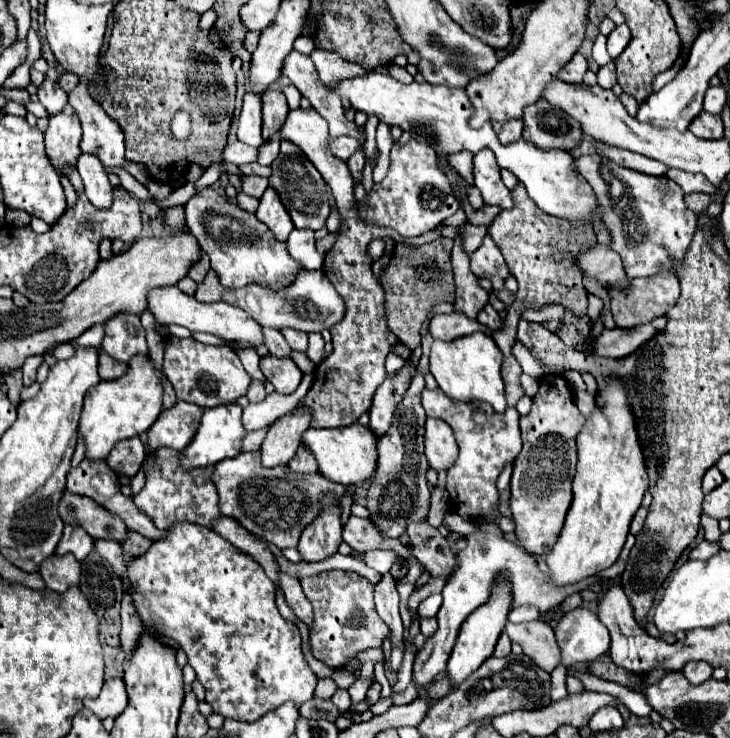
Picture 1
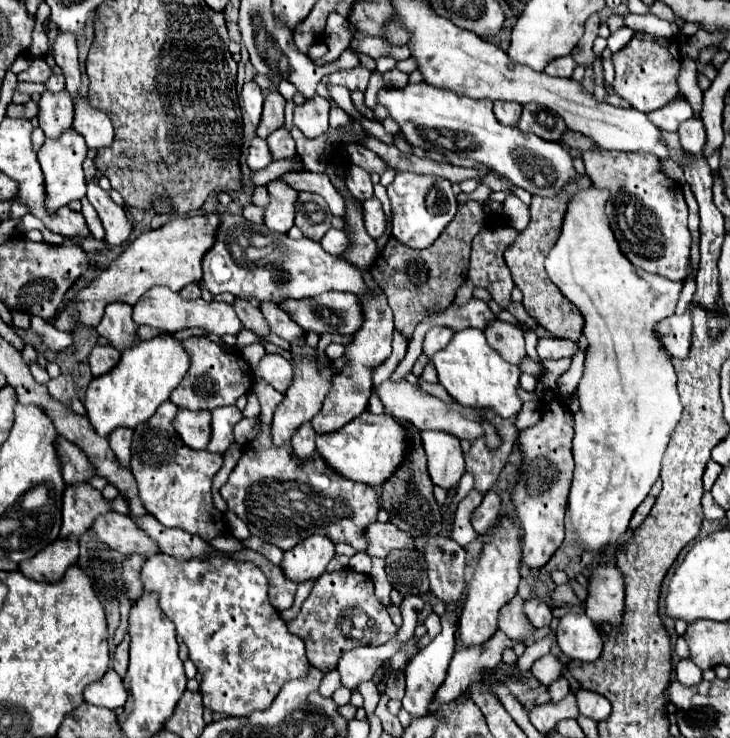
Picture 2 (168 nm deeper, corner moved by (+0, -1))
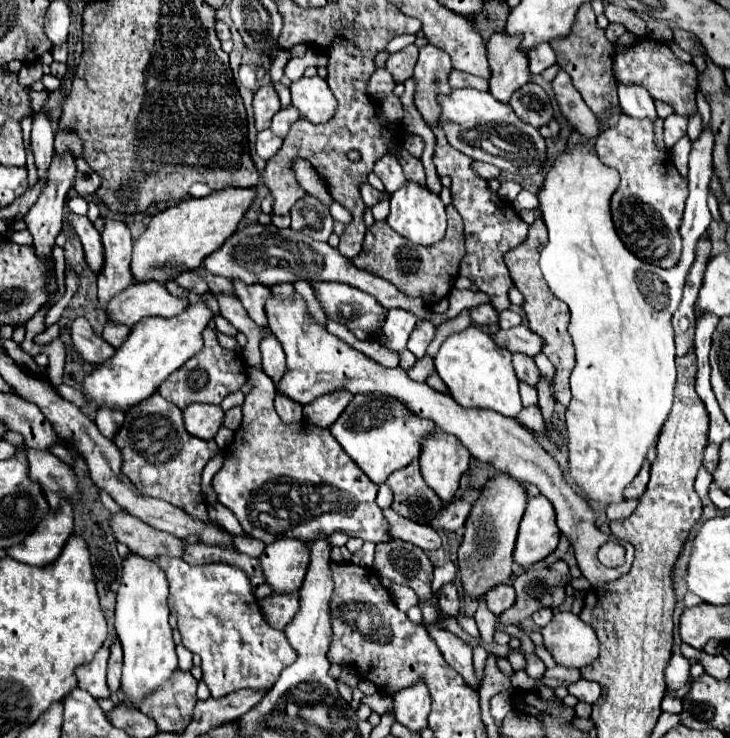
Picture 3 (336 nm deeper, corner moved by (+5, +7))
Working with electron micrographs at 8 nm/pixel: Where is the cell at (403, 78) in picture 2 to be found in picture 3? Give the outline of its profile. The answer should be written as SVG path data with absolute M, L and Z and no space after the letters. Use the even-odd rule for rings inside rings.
M409 45L403 51L389 57L387 69L393 73L397 83L405 83L407 79L413 77L413 69L415 69L415 63L417 63L417 53L419 53L419 49L415 45Z

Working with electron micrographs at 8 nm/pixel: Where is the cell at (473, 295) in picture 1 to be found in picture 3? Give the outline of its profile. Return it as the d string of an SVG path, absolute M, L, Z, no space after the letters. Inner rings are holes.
M479 305L479 307L473 307L471 309L471 319L473 323L477 325L499 325L499 313L493 305Z

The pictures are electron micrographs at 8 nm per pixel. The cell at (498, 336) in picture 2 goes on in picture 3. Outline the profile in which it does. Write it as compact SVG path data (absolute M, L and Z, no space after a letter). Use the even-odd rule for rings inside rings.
M513 353L513 367L515 367L515 373L517 373L517 379L531 385L531 387L537 387L539 381L541 381L541 373L535 365L535 361L527 355L521 355L521 353Z

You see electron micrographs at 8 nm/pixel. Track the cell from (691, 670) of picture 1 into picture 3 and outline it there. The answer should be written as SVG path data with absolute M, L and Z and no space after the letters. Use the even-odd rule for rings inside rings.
M673 653L665 667L665 683L667 691L677 691L689 679L689 661L681 653Z

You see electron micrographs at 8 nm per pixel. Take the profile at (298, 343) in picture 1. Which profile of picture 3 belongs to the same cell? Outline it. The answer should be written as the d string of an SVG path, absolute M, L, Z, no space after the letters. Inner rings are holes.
M233 281L233 293L245 307L247 315L261 327L267 325L265 315L265 299L269 297L269 287L265 285L241 285L241 281Z

